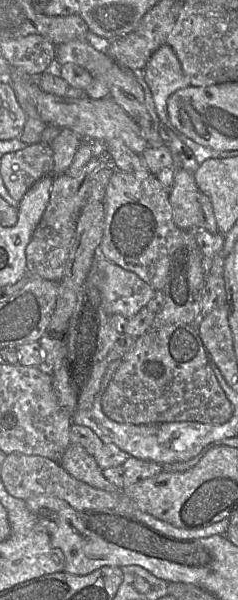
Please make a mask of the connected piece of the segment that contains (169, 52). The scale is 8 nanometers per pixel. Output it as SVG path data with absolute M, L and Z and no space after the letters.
M163 44L152 54L144 67L144 80L151 91L160 122L175 132L168 117L167 101L177 90L190 86L190 82L171 46Z

